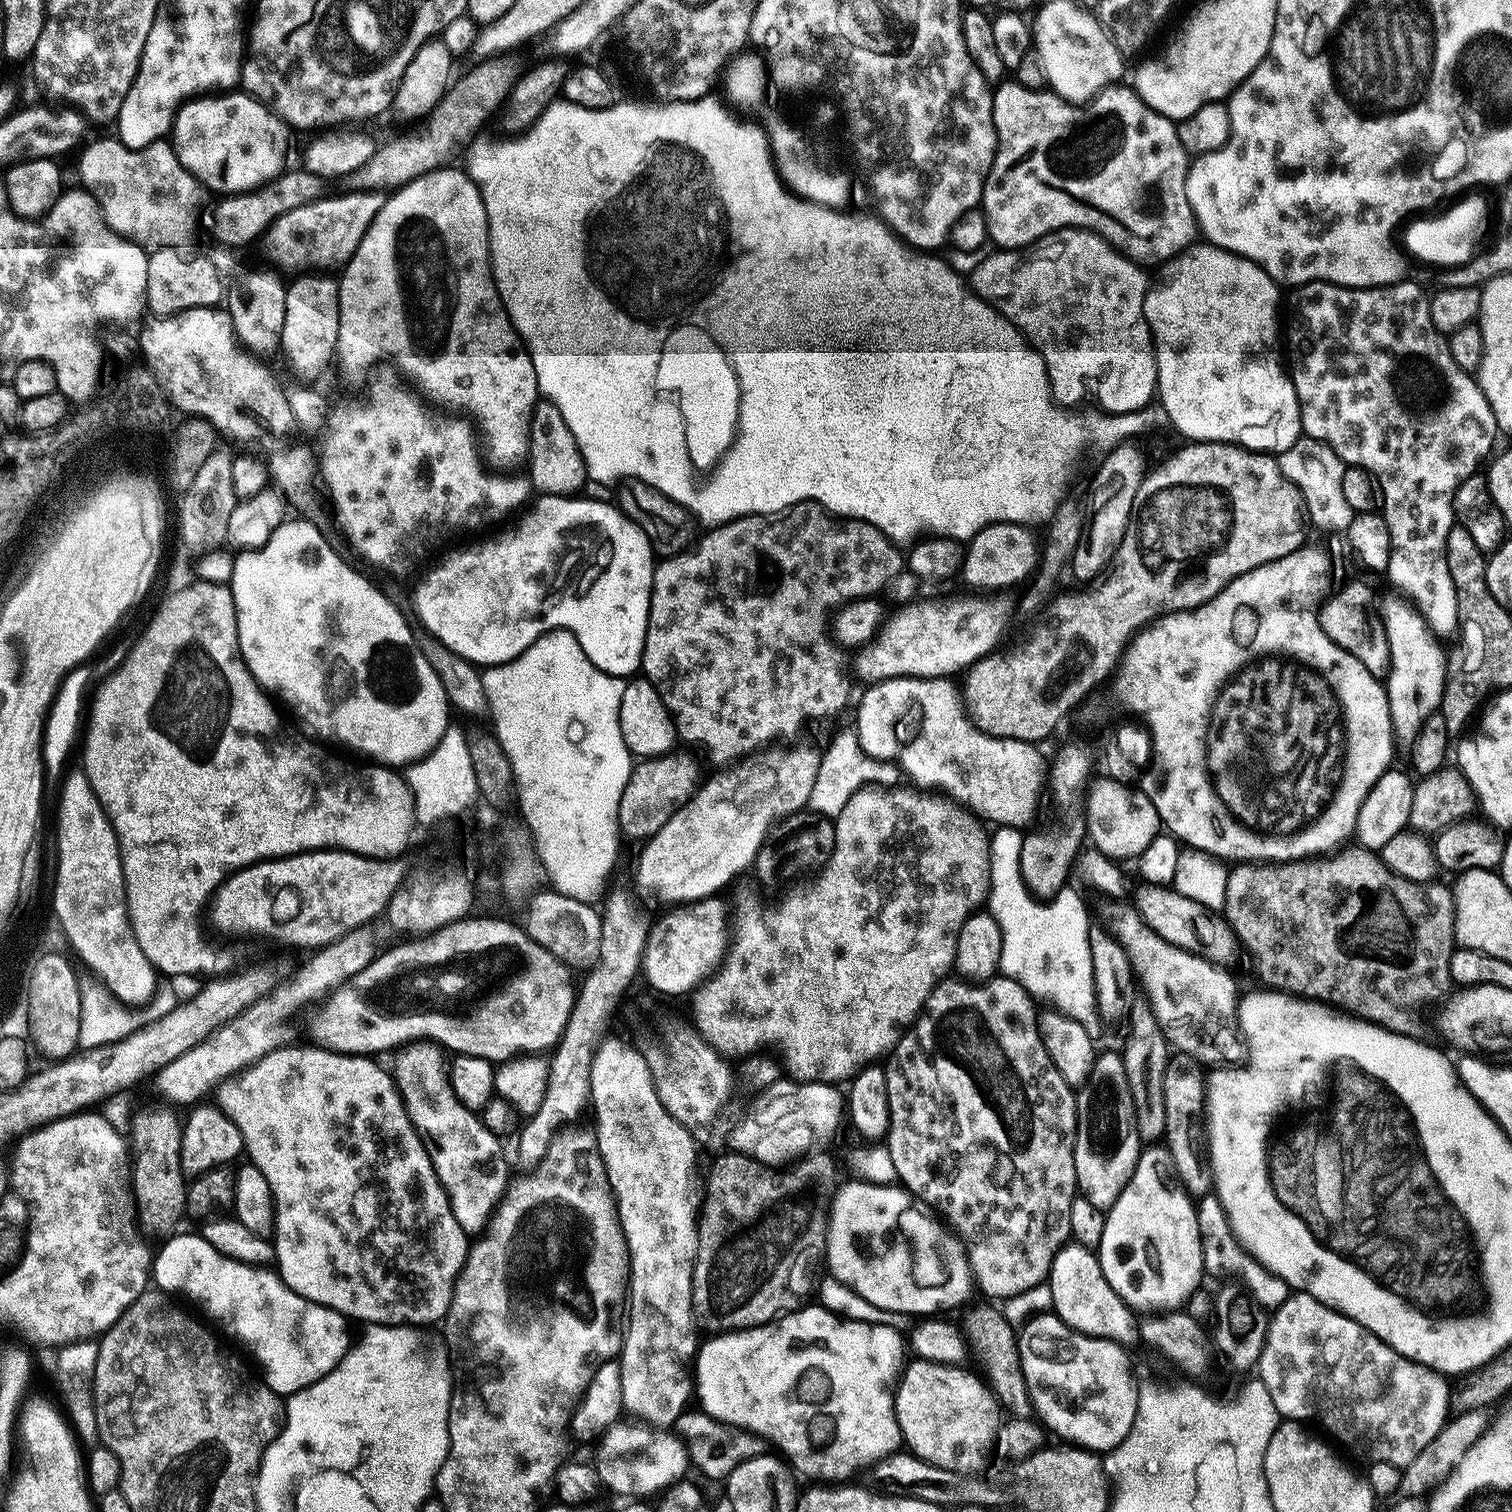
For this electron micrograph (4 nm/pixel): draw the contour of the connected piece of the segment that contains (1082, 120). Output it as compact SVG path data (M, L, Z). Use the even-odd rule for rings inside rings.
M1004 82L992 93L992 117L996 127L996 157L992 163L990 174L984 183L982 197L982 211L988 227L988 239L997 249L1011 250L1013 248L1026 248L1041 240L1043 236L1051 236L1066 228L1078 228L1094 232L1101 236L1106 243L1111 244L1116 251L1135 260L1141 266L1159 266L1166 260L1172 259L1186 248L1192 247L1198 236L1196 219L1192 213L1190 202L1186 198L1186 178L1190 157L1188 151L1178 142L1176 124L1158 114L1146 102L1140 100L1140 95L1131 87L1109 86L1092 97L1087 104L1081 106L1070 104L1051 90L1037 90L1027 88L1015 82Z

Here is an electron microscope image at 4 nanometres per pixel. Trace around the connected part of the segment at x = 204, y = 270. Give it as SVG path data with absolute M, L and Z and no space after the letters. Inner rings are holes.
M158 248L148 252L146 266L146 308L153 317L173 316L191 308L211 308L225 299L220 272L204 256L183 256L179 248Z

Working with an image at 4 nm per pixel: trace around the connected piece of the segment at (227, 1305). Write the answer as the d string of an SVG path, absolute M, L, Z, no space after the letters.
M180 1235L167 1237L161 1243L164 1245L161 1246L160 1253L155 1253L150 1269L155 1287L169 1294L181 1292L182 1295L197 1300L226 1331L233 1332L256 1355L257 1362L264 1367L263 1383L268 1384L277 1396L287 1398L310 1387L326 1374L330 1374L330 1370L334 1370L341 1358L348 1353L350 1324L341 1312L294 1294L294 1290L290 1290L290 1286L286 1286L279 1275L267 1267L243 1264L226 1258L221 1252L214 1250L214 1246L210 1246L210 1242L206 1242L203 1235Z

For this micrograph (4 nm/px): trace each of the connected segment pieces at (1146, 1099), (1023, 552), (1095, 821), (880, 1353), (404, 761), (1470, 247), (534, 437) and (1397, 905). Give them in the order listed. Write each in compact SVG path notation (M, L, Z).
M1138 1000L1128 1015L1130 1034L1122 1047L1123 1068L1126 1070L1127 1085L1134 1099L1135 1122L1141 1143L1157 1143L1165 1132L1166 1108L1163 1083L1170 1055L1170 1045L1162 1034L1160 1023L1147 1001Z
M991 524L972 539L967 541L962 565L962 577L972 590L1006 590L1010 584L1016 584L1026 576L1031 577L1038 568L1038 540L1032 537L1033 529L1022 524Z
M1107 778L1093 779L1086 789L1086 799L1083 801L1084 822L1086 836L1091 847L1097 848L1105 858L1111 858L1117 862L1125 862L1131 858L1139 858L1142 850L1154 842L1156 836L1161 835L1162 825L1158 818L1158 810L1154 810L1154 802L1139 787L1131 784L1119 784Z
M805 1306L797 1312L789 1312L778 1320L771 1320L761 1328L742 1328L738 1332L725 1332L713 1335L708 1341L699 1345L694 1357L694 1396L702 1411L721 1420L722 1423L734 1428L742 1428L746 1432L752 1432L755 1436L761 1436L769 1445L772 1444L786 1457L787 1463L792 1465L801 1477L809 1476L812 1482L848 1482L859 1468L871 1469L872 1465L884 1460L901 1447L902 1437L900 1427L896 1421L896 1394L900 1373L906 1367L904 1360L904 1348L906 1352L906 1340L901 1333L895 1332L885 1324L867 1324L857 1320L845 1320L842 1316L836 1316L823 1306Z
M303 518L285 519L276 529L268 543L260 548L244 550L235 557L233 574L230 581L234 606L236 607L236 621L238 622L238 642L240 653L250 670L250 674L259 682L261 688L269 694L281 696L292 707L292 712L300 720L305 720L321 741L333 740L336 744L345 744L356 752L361 752L364 758L372 762L379 762L384 766L407 766L423 760L428 753L435 750L442 734L449 728L448 712L450 705L446 698L446 690L442 690L442 682L438 682L438 674L426 662L422 654L417 637L412 637L412 628L404 621L404 616L363 576L355 572L334 549L328 545L324 532L309 520Z
M1468 194L1444 214L1430 218L1422 216L1413 219L1407 225L1404 238L1407 253L1422 260L1426 264L1434 264L1439 268L1460 266L1470 261L1479 249L1479 242L1488 222L1488 204L1480 196Z
M541 399L532 411L527 468L527 479L540 496L575 497L579 493L576 491L589 483L586 462L578 450L578 442L574 434L570 434L570 426L566 426L562 414L558 414L558 406L549 400Z
M1344 846L1339 850L1332 850L1327 854L1319 854L1303 860L1237 863L1228 874L1222 915L1228 921L1237 941L1243 947L1245 944L1260 963L1260 976L1268 983L1265 985L1269 989L1327 1004L1345 1014L1359 1016L1362 1020L1369 1020L1371 1024L1378 1024L1386 1030L1403 1036L1419 1037L1421 1035L1420 1016L1416 1011L1423 1004L1430 1004L1434 1000L1443 1001L1454 988L1450 974L1450 958L1457 947L1457 942L1454 934L1456 903L1452 900L1452 888L1449 885L1438 884L1439 882L1420 883L1407 880L1385 865L1373 849L1359 846L1348 847Z

